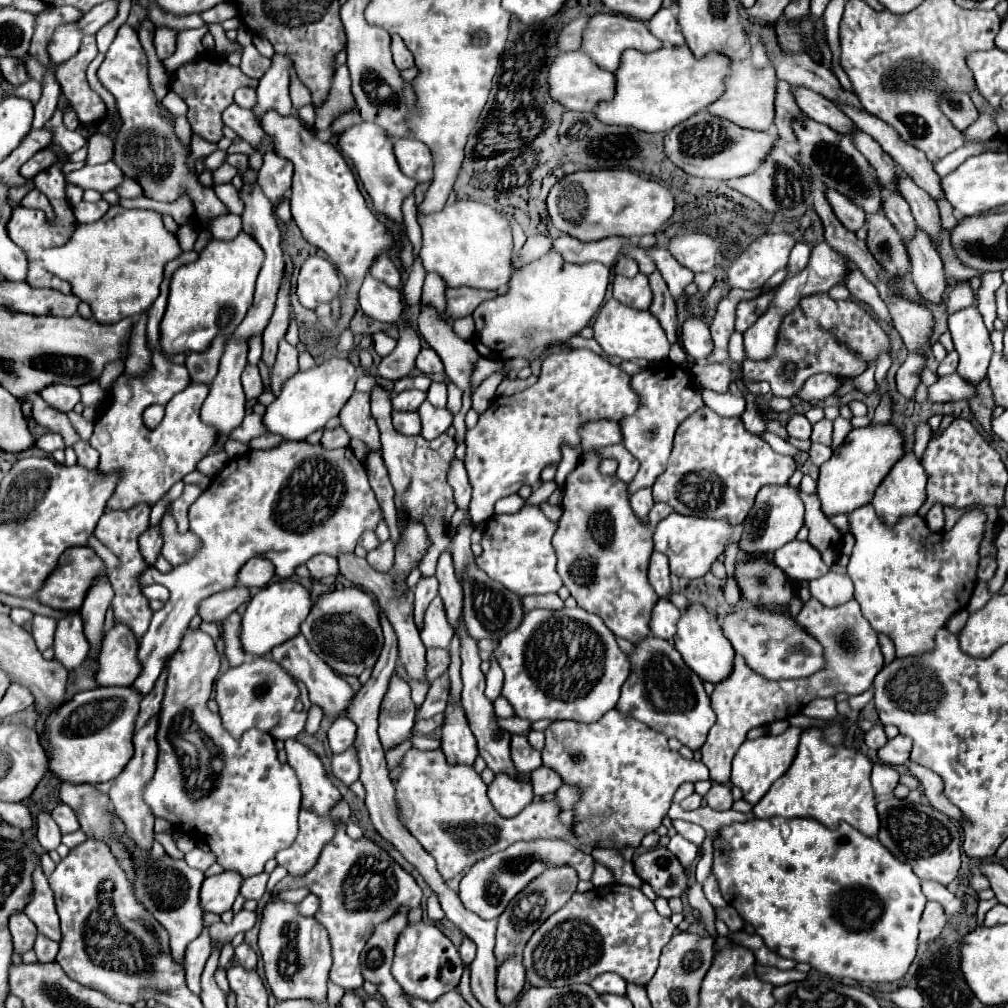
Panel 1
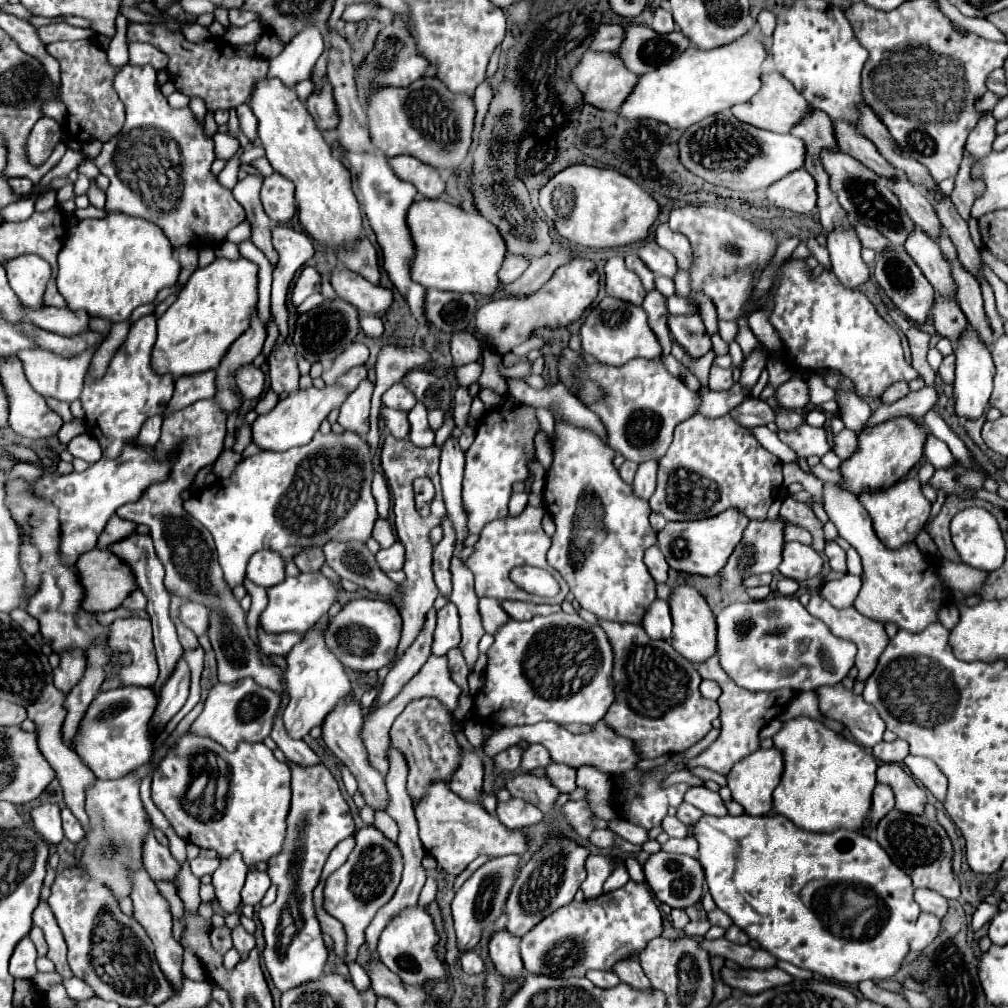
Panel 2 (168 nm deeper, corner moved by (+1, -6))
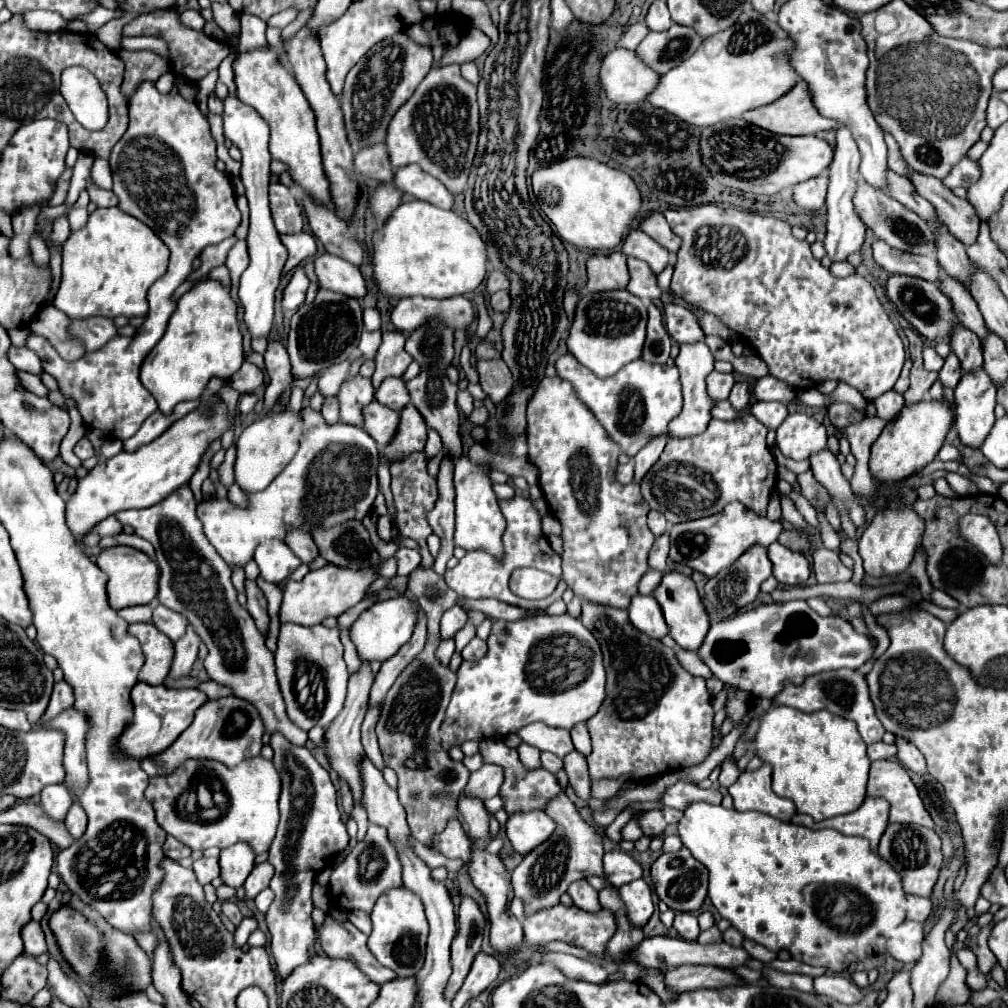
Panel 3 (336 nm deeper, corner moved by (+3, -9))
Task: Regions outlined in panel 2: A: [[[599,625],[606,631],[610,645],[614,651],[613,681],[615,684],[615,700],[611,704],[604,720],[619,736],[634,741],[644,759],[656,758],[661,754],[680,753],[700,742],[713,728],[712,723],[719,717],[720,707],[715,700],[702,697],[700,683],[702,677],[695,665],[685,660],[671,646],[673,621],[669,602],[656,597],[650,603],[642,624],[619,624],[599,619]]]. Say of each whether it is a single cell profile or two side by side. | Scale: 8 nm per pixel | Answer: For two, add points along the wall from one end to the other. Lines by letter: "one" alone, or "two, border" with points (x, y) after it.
A: two, border (641, 624), (643, 630), (652, 638), (666, 639), (669, 642)

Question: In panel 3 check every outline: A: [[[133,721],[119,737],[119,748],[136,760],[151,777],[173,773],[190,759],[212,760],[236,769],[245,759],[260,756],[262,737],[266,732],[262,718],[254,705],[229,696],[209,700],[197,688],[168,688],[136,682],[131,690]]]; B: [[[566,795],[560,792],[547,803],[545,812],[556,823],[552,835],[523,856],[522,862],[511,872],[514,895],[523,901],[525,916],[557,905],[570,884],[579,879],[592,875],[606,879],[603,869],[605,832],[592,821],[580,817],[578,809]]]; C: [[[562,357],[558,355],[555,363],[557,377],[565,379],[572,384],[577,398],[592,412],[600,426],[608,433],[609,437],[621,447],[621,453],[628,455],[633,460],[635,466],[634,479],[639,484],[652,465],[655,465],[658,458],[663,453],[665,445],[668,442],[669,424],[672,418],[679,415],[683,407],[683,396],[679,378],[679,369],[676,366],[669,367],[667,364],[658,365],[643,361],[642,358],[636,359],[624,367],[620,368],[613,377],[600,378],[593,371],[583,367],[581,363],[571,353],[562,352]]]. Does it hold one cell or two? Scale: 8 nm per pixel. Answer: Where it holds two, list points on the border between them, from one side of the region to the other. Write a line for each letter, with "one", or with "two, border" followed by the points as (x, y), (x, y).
A: two, border (208, 700), (194, 713), (190, 724), (164, 750), (156, 754), (148, 754), (140, 760)
B: one
C: two, border (667, 435), (658, 434), (652, 437), (633, 458)

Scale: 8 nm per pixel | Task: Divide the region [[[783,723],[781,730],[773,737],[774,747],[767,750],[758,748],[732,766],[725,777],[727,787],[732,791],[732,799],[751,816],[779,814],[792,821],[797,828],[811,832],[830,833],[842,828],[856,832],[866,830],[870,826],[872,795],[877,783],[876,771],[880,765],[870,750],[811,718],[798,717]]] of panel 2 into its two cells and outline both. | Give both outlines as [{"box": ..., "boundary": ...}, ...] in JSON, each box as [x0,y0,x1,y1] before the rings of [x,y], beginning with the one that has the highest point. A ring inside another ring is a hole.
[{"box":[771,717,880,833],"boundary":[[[798,717],[783,723],[781,730],[773,737],[774,747],[784,754],[784,773],[773,790],[771,813],[785,816],[797,828],[811,832],[830,833],[842,828],[856,832],[866,830],[870,826],[872,795],[877,783],[876,771],[880,765],[870,750],[811,718]]]},{"box":[725,747,783,816],"boundary":[[[776,747],[767,750],[758,748],[757,751],[736,762],[725,778],[727,778],[727,787],[732,791],[732,799],[744,807],[745,813],[759,816],[771,813],[773,790],[780,783],[783,773],[782,750]]]}]

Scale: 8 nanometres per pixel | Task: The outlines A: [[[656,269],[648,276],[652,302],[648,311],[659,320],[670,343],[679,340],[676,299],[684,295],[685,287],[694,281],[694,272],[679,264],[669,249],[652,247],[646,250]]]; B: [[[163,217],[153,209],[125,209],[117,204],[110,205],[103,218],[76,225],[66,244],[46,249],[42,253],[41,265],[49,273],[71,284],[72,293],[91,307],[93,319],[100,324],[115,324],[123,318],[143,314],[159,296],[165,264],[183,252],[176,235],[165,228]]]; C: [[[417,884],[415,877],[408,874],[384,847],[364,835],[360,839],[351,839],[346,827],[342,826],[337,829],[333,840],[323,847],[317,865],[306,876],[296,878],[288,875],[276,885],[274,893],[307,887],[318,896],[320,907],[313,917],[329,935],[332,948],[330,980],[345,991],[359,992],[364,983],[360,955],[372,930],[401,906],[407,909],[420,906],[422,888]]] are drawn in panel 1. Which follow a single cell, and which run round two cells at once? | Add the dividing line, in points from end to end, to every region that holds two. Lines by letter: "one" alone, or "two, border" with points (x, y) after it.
A: two, border (657, 268), (657, 271), (664, 279), (666, 286), (675, 299)
B: one
C: one

